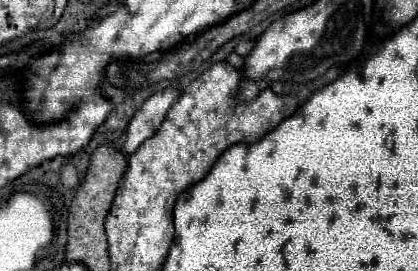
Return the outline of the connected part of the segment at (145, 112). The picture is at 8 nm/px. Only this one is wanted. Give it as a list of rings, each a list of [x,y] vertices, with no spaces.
[[[169,88],[165,92],[153,94],[131,118],[129,126],[127,126],[127,140],[121,148],[123,154],[133,154],[139,144],[147,138],[151,138],[155,134],[155,130],[159,130],[167,110],[173,106],[175,98],[179,98],[179,92]]]

